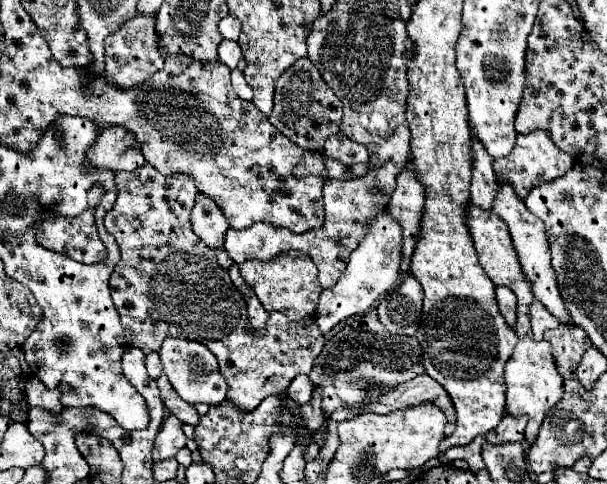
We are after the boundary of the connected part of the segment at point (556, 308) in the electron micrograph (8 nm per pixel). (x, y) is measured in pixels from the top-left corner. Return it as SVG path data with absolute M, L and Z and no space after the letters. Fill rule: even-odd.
M498 183L496 187L496 201L492 201L492 211L506 221L506 225L510 227L510 235L512 235L512 241L514 241L514 249L518 253L518 259L520 259L520 265L522 265L522 271L532 287L532 293L534 297L556 317L560 319L560 323L570 323L574 325L574 321L570 319L566 307L564 307L564 301L560 297L560 291L558 291L558 283L556 283L556 275L554 275L554 269L550 265L550 249L548 249L548 239L546 239L546 229L544 229L544 223L532 215L524 201L520 197L516 197L516 193L512 193L512 187L504 185L504 183Z

